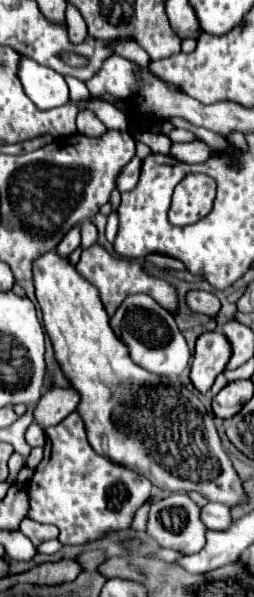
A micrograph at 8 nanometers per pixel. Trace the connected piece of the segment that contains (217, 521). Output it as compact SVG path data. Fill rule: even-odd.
M208 502L202 508L202 522L208 526L208 530L226 530L232 524L230 508L220 502Z

